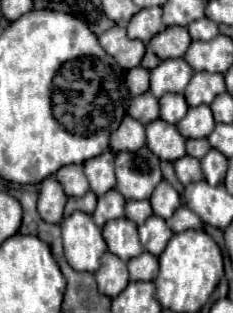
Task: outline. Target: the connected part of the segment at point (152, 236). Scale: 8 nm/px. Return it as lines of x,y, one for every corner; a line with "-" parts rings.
151,216
151,218
147,218
145,224
139,226
139,236
141,236
143,248
147,252
151,252
153,256
159,256
165,250
165,246
169,242
169,238
173,236
173,232
169,230
169,226
163,218

